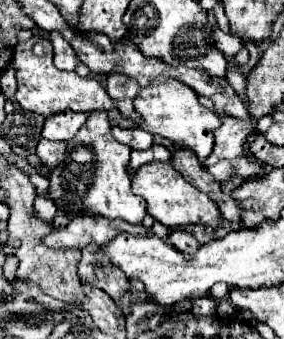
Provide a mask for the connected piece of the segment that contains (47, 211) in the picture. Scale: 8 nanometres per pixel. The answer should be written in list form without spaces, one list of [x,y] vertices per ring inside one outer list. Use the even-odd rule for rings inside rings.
[[[36,196],[36,200],[34,200],[34,216],[38,216],[44,222],[54,220],[54,216],[56,216],[54,200],[50,200],[46,196]]]

